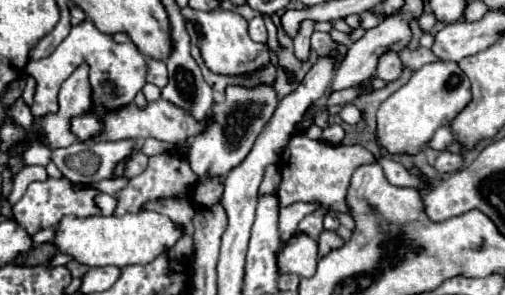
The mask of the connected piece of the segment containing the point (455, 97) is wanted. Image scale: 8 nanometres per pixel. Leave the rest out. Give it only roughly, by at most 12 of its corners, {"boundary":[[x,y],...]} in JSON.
{"boundary":[[452,61],[418,69],[378,109],[390,155],[420,153],[470,103]]}

